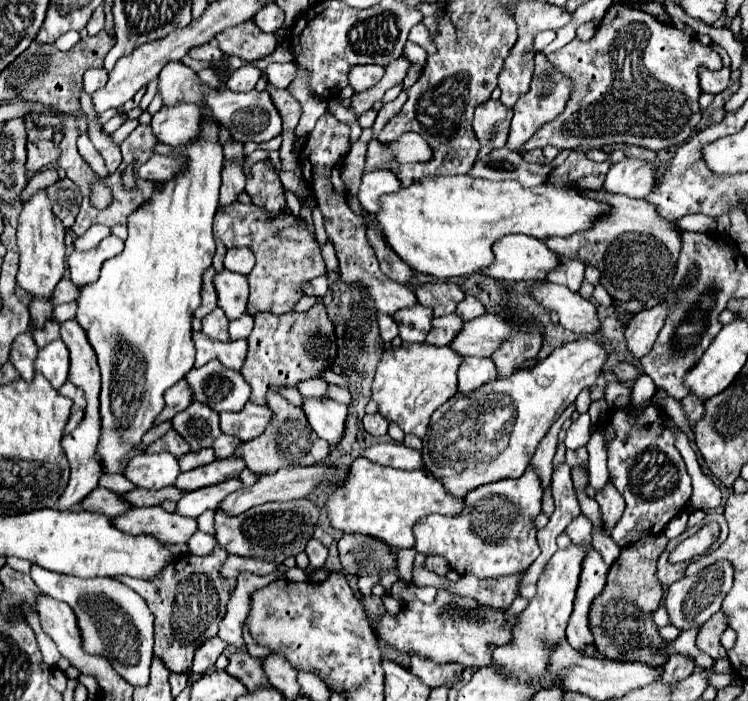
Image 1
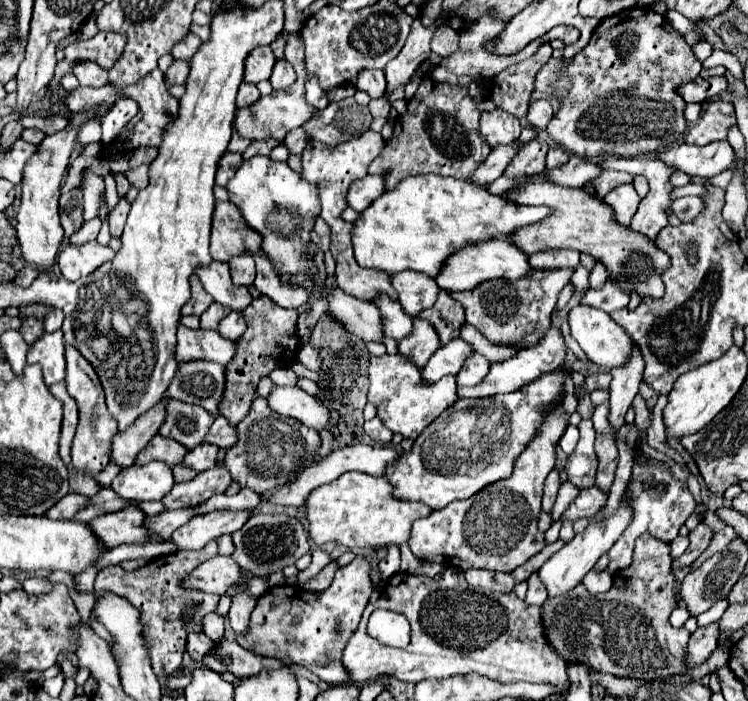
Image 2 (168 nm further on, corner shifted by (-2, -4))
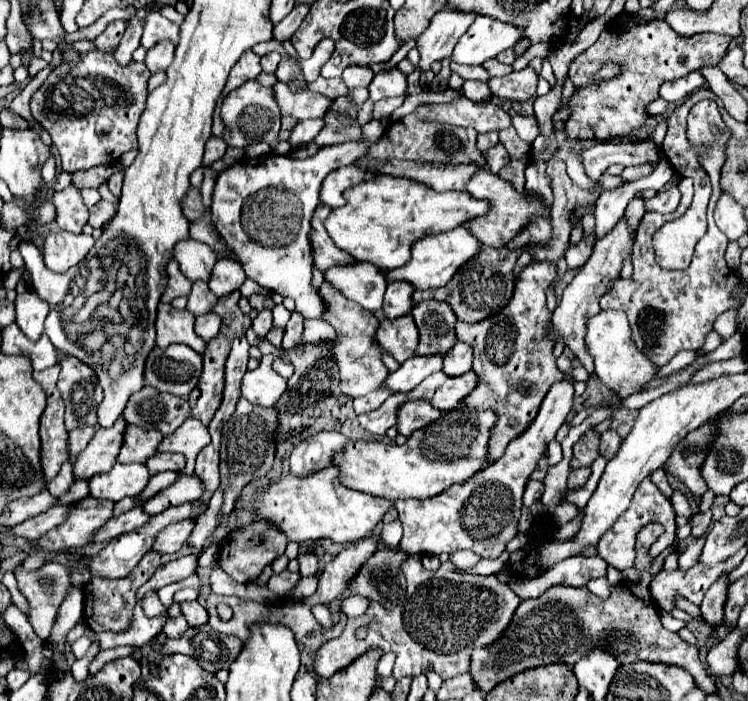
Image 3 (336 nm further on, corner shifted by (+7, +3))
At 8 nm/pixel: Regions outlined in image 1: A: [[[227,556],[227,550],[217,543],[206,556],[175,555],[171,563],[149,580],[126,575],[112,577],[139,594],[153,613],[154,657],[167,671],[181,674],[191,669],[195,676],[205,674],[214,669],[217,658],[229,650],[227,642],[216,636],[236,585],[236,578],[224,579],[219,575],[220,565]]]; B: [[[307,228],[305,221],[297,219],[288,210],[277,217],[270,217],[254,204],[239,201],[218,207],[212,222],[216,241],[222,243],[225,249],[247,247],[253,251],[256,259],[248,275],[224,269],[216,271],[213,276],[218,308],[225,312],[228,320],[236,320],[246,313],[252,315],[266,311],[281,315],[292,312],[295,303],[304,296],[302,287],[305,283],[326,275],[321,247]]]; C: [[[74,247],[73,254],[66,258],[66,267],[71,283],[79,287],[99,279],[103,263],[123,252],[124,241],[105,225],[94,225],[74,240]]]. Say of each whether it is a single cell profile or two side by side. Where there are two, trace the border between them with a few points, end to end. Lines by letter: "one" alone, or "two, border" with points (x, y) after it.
A: two, border (215, 636), (209, 637), (193, 652), (190, 668)
B: two, border (246, 275), (249, 291), (246, 312)
C: two, border (111, 234), (89, 249), (75, 250)

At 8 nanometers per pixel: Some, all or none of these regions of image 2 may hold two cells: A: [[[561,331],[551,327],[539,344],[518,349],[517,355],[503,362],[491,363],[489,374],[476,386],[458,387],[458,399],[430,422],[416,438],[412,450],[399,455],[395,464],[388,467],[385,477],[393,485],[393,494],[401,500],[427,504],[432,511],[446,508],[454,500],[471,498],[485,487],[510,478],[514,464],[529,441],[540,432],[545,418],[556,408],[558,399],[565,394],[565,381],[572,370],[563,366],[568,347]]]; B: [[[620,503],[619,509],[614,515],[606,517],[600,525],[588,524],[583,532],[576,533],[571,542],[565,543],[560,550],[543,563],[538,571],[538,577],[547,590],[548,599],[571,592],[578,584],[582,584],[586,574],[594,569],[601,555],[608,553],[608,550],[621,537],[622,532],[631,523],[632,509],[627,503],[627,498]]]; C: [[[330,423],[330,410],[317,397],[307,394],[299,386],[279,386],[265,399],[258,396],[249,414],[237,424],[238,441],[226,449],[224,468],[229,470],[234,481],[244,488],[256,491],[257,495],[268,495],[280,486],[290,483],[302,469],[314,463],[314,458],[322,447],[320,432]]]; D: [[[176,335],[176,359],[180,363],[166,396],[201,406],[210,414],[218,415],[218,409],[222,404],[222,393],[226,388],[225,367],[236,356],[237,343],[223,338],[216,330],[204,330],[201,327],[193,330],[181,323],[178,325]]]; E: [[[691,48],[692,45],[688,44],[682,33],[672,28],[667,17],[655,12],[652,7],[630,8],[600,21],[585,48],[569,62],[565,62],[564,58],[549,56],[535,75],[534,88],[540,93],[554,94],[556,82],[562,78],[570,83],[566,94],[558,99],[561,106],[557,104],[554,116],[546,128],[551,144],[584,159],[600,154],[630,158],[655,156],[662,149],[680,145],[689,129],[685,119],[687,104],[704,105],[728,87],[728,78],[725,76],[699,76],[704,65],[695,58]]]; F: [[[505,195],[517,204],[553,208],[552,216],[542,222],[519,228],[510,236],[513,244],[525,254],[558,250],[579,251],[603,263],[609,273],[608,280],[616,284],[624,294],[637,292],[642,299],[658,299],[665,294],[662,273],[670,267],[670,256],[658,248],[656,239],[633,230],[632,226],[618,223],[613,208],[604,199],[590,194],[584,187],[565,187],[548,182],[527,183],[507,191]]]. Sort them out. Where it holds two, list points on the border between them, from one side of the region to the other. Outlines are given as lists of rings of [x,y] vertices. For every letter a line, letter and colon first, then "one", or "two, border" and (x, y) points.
A: two, border (562, 365), (554, 370), (545, 372), (513, 391), (458, 399)
B: one
C: two, border (266, 399), (268, 405), (280, 415), (298, 419), (319, 433)
D: two, border (180, 362), (202, 359), (217, 361), (224, 367)
E: two, border (699, 76), (688, 80), (678, 89), (680, 95), (687, 103)
F: one

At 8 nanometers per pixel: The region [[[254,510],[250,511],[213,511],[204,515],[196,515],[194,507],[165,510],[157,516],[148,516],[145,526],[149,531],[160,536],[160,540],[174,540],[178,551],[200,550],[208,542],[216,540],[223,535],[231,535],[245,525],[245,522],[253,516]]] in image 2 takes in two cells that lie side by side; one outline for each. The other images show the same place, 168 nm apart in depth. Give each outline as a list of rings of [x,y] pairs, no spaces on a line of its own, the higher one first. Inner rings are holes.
[[[181,508],[174,510],[165,510],[157,516],[148,516],[145,526],[149,531],[160,536],[160,540],[171,539],[174,531],[187,524],[191,517],[195,515],[195,508]]]
[[[213,511],[204,515],[193,515],[187,524],[173,532],[171,539],[180,550],[200,550],[208,542],[223,535],[231,535],[245,525],[253,516],[250,511]]]

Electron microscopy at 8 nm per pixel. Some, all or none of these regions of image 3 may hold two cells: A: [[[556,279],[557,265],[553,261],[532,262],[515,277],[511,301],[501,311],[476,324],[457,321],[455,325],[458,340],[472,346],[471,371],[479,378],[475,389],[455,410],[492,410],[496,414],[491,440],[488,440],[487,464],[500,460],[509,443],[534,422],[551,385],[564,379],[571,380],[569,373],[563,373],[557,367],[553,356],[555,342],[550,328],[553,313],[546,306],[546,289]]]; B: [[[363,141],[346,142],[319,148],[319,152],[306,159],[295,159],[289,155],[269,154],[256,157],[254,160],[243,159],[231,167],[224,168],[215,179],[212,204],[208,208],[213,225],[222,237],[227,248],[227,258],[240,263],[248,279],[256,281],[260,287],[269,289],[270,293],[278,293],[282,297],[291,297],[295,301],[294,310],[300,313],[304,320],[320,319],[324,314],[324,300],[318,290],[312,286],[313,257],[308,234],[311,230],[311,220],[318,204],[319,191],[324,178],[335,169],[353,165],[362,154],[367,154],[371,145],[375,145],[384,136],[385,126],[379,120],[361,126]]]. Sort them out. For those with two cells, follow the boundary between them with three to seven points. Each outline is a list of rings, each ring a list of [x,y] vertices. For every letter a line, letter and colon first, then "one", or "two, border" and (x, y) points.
A: one
B: one

